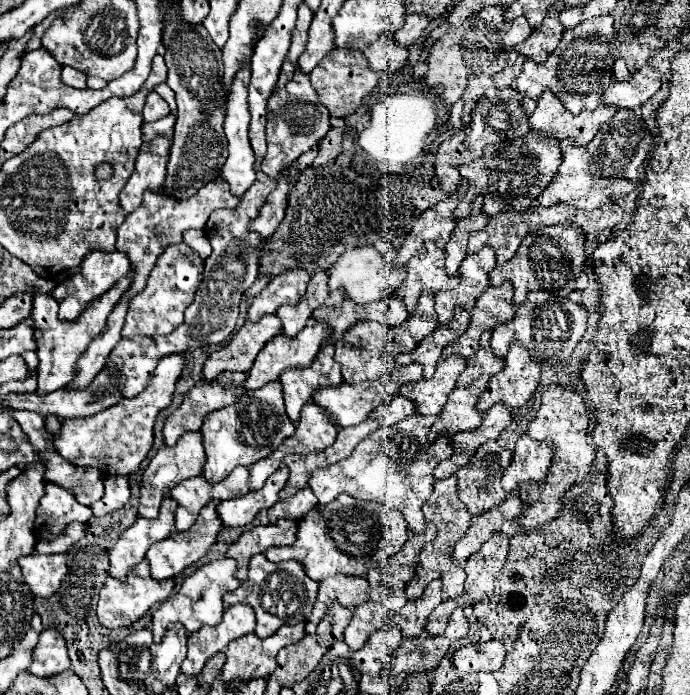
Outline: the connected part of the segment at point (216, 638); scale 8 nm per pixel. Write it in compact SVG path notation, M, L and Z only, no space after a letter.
M236 604L226 608L224 620L200 632L188 636L188 656L182 662L182 672L186 676L196 676L202 672L208 658L222 652L232 640L254 632L254 612L246 604Z

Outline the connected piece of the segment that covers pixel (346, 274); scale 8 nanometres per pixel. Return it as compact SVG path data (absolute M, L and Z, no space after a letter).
M374 246L348 248L340 256L340 260L336 260L336 264L328 270L328 290L334 292L342 288L346 292L346 298L364 306L364 304L388 298L402 284L404 276L406 276L406 268L390 268L384 254L378 252Z

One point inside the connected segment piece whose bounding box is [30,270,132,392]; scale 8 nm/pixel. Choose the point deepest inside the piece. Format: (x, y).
(60, 344)

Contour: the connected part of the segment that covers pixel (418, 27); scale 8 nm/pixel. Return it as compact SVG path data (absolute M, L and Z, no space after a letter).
M410 14L410 16L406 16L404 26L396 32L396 42L400 46L406 46L406 48L412 46L420 38L420 34L424 32L426 26L428 26L428 18L426 16L422 16L422 14Z

